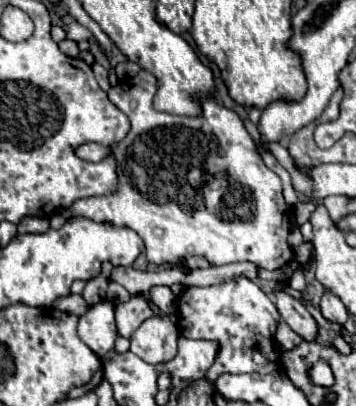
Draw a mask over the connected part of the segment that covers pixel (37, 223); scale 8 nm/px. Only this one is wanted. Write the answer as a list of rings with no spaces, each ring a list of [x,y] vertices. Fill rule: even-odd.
[[[24,218],[24,220],[20,220],[20,224],[18,224],[18,232],[20,234],[42,234],[42,232],[46,232],[50,228],[50,224],[48,224],[48,220],[46,218]]]

